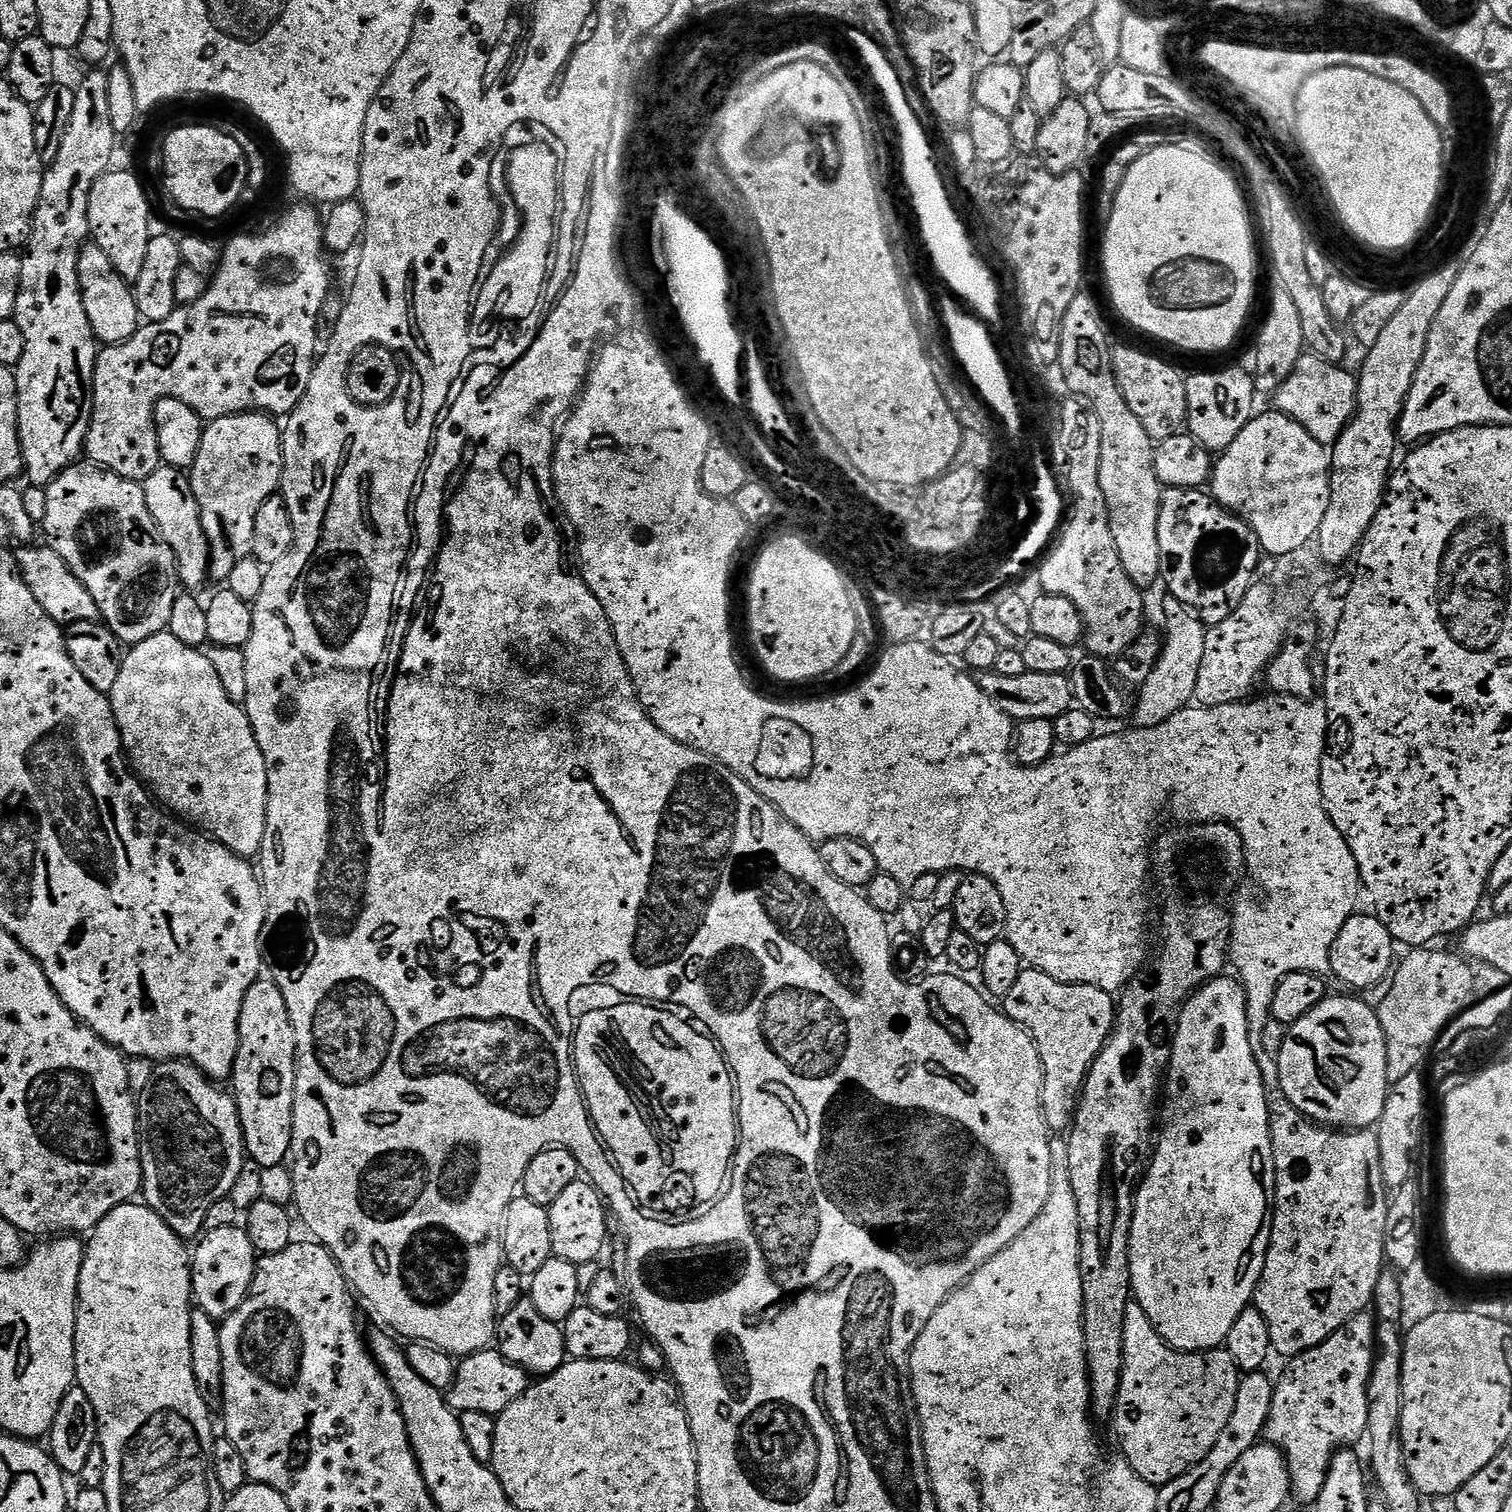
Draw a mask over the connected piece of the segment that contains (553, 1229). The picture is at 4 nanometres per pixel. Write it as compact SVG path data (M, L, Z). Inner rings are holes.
M584 1178L570 1182L567 1190L547 1210L552 1255L555 1259L575 1265L601 1259L600 1251L604 1248L604 1240L609 1239L610 1216L606 1211L604 1197L591 1182Z

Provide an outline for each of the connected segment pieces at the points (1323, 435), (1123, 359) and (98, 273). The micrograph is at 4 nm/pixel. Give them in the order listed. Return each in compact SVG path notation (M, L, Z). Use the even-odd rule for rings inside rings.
M1305 354L1274 396L1275 407L1279 411L1299 422L1316 441L1325 446L1334 444L1355 416L1358 380L1353 373L1351 375L1342 369L1320 356Z
M1113 347L1112 365L1118 390L1126 398L1126 406L1134 410L1134 418L1142 422L1146 434L1153 442L1159 442L1171 436L1181 435L1188 422L1186 406L1186 382L1188 376L1180 373L1172 364L1167 364L1160 356L1151 356L1140 348Z
M87 243L78 258L78 278L82 290L82 306L86 306L86 318L90 318L92 333L101 345L111 346L126 342L142 326L140 311L133 285L110 266L110 258L102 254L97 244Z

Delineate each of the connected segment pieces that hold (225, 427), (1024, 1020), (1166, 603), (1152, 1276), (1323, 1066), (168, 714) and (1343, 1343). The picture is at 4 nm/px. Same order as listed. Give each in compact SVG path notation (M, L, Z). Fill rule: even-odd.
M260 411L244 412L226 418L211 420L203 432L202 444L190 469L190 479L194 498L198 502L198 510L202 518L202 530L210 546L211 579L228 580L232 571L252 556L254 542L254 518L258 518L258 510L262 510L262 502L277 495L284 474L283 433L279 423L276 424L271 415Z
M1028 968L1018 982L1014 982L1010 994L1002 998L1002 1011L1015 1024L1025 1028L1038 1046L1044 1067L1042 1114L1049 1129L1060 1134L1071 1125L1088 1071L1116 1026L1118 1004L1113 993L1081 984L1056 984L1056 1004L1048 1004L1052 1000L1051 994L1044 992L1044 984L1048 983L1044 972Z
M1165 595L1163 599L1164 632L1160 656L1147 671L1149 674L1132 710L1133 721L1139 728L1161 725L1167 718L1187 707L1195 699L1194 689L1198 682L1199 667L1202 666L1207 632L1204 622L1173 596Z
M1221 974L1216 979L1209 980L1184 1001L1180 1015L1176 1018L1176 1027L1172 1034L1172 1056L1168 1059L1166 1069L1166 1095L1162 1100L1164 1129L1161 1132L1159 1129L1158 1143L1139 1181L1132 1206L1132 1229L1128 1243L1132 1295L1135 1303L1140 1304L1142 1310L1146 1310L1146 1318L1150 1318L1154 1330L1158 1330L1162 1339L1179 1352L1211 1352L1219 1349L1227 1341L1230 1326L1238 1322L1238 1314L1242 1314L1242 1310L1253 1303L1268 1253L1272 1233L1272 1199L1276 1196L1276 1167L1272 1157L1268 1121L1270 1092L1264 1088L1258 1062L1255 1061L1254 1052L1251 1050L1254 1036L1248 1033L1248 1029L1250 1029L1248 999L1244 993L1244 986L1239 979L1232 977L1231 980L1228 974Z
M1329 995L1314 1010L1287 1029L1287 1036L1277 1058L1283 1099L1293 1104L1309 1120L1336 1130L1368 1130L1376 1126L1390 1085L1387 1078L1387 1040L1379 1024L1377 1009L1352 996Z
M167 630L154 634L127 649L124 659L120 661L118 682L114 682L114 690L110 694L110 699L112 713L120 731L120 742L124 746L126 759L133 773L150 789L151 795L169 813L175 814L181 821L203 830L218 843L225 844L234 854L245 858L259 857L260 847L266 834L266 806L268 805L266 758L262 758L262 750L258 750L254 730L248 721L248 713L244 711L241 705L235 704L228 697L226 690L222 690L222 682L218 682L218 674L214 674L214 666L210 666L207 655L201 649L191 648L182 642L178 642L178 638L174 638L171 632Z
M1367 1311L1360 1312L1354 1318L1350 1318L1339 1330L1334 1334L1330 1334L1330 1338L1326 1338L1326 1342L1322 1342L1318 1346L1314 1346L1310 1350L1306 1350L1302 1354L1291 1357L1287 1361L1288 1364L1284 1368L1284 1373L1281 1374L1280 1380L1275 1381L1276 1389L1274 1390L1274 1402L1270 1406L1270 1418L1264 1427L1264 1436L1267 1443L1270 1443L1279 1448L1284 1460L1288 1463L1288 1475L1292 1478L1292 1491L1295 1499L1300 1499L1302 1503L1308 1506L1315 1505L1318 1494L1322 1494L1322 1486L1326 1482L1326 1474L1328 1467L1332 1461L1332 1455L1339 1449L1355 1445L1355 1440L1363 1441L1368 1430L1368 1383L1370 1382L1370 1374L1372 1373L1372 1363L1376 1357L1376 1328L1377 1321L1369 1315Z

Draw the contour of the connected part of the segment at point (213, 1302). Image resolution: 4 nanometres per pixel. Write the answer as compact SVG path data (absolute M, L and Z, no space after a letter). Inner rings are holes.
M235 1226L218 1229L213 1232L205 1231L199 1237L200 1245L194 1248L190 1259L192 1262L192 1295L199 1311L210 1314L210 1318L222 1322L248 1296L252 1289L252 1280L256 1276L258 1253L250 1242L247 1231Z

